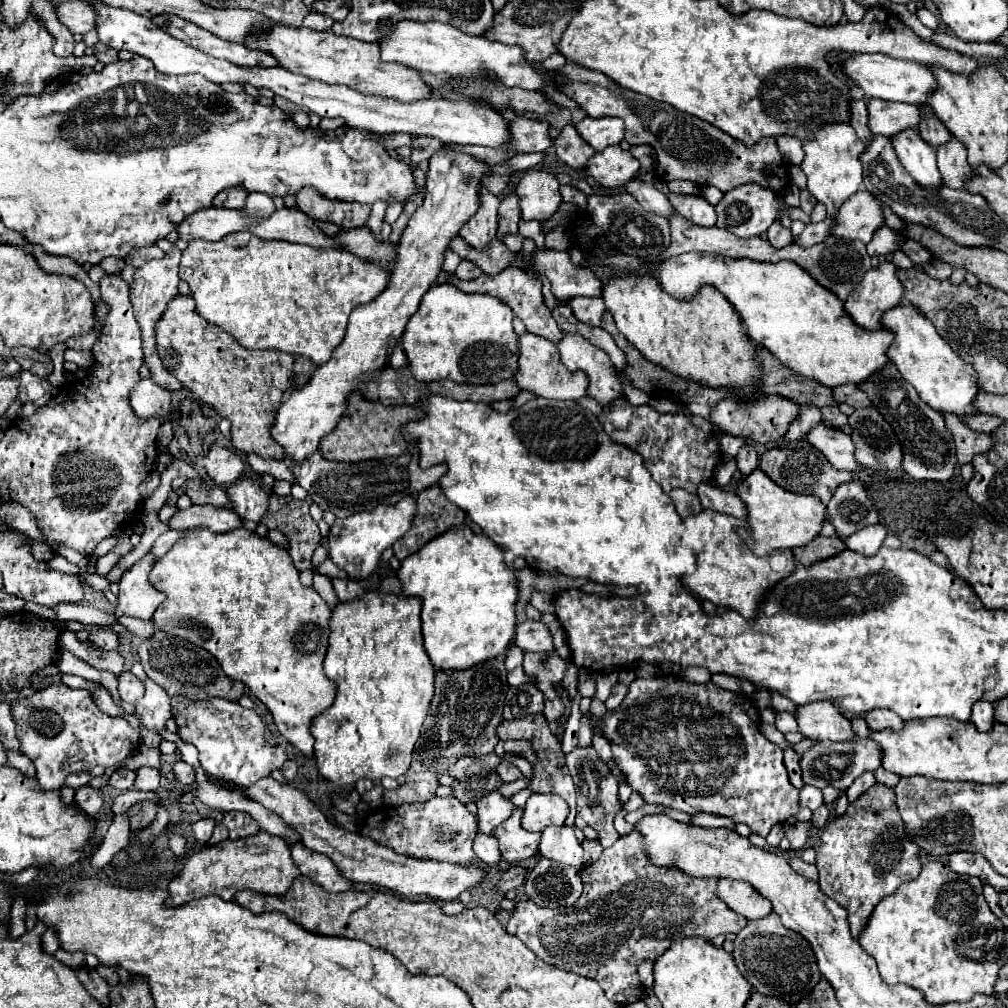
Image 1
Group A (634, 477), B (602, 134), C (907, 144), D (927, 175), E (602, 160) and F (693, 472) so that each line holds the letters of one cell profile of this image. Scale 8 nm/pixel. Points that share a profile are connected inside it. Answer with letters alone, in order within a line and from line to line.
A
B
C D
E
F

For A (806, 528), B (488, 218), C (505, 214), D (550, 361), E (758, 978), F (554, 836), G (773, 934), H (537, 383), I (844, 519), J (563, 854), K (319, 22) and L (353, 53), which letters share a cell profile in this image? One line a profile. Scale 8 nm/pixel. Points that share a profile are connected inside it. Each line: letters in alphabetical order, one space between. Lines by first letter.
A
B
C
D H
E G
F J
I
K
L

